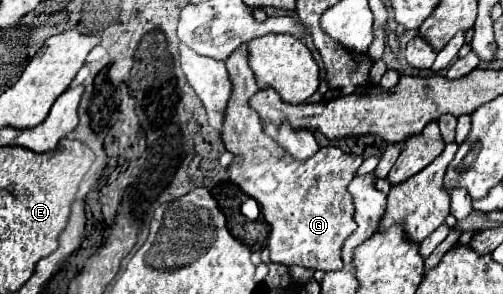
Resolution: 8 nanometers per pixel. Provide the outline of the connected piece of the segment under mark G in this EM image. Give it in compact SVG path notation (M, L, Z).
M245 45L237 47L229 55L225 65L227 65L231 85L233 85L233 91L231 91L231 97L227 103L227 111L223 115L223 129L221 129L221 139L223 139L225 149L235 155L235 159L227 167L229 181L233 185L237 185L245 195L253 197L259 203L261 215L271 225L271 233L269 233L271 259L275 263L283 263L287 267L299 265L305 269L323 269L323 271L343 269L345 265L341 261L339 251L341 251L343 239L347 239L347 235L351 235L355 231L355 219L353 219L355 207L353 207L353 199L347 191L347 185L355 177L357 167L363 163L363 157L345 153L339 147L319 147L317 155L309 157L307 161L293 159L281 145L277 145L271 137L267 137L263 133L259 113L249 107L249 99L259 91L259 87L255 83L255 75L251 75L249 63L247 63L247 47Z

